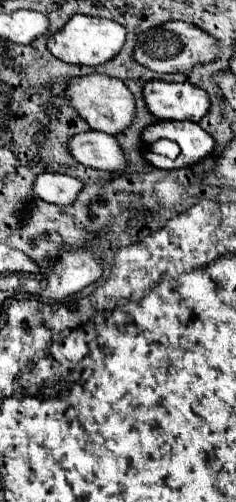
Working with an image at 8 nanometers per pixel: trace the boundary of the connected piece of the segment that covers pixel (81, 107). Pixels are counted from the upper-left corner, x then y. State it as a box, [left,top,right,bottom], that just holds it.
[68,74,136,134]

